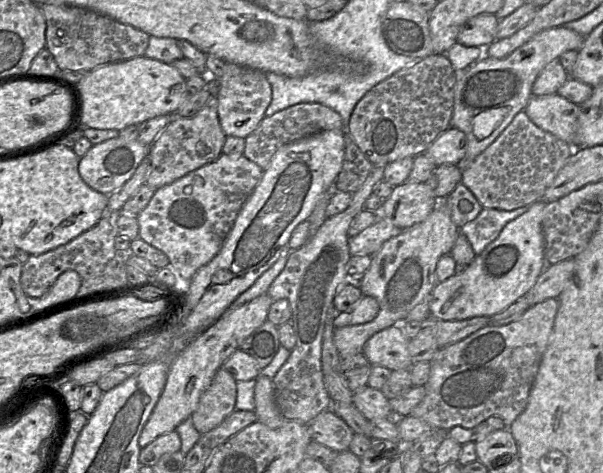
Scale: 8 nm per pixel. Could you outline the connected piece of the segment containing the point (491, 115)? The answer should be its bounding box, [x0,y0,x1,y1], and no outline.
[450,26,585,171]

